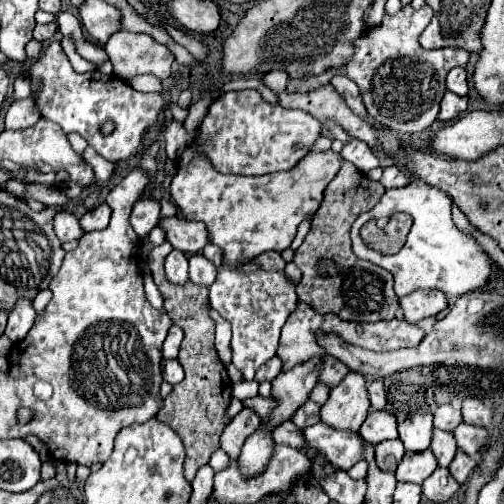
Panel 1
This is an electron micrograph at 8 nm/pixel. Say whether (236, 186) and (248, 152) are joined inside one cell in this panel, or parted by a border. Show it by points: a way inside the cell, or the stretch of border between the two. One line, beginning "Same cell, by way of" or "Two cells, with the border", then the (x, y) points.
Two cells, with the border (193, 145), (197, 153), (204, 155), (219, 173), (253, 177), (290, 171), (312, 151)

